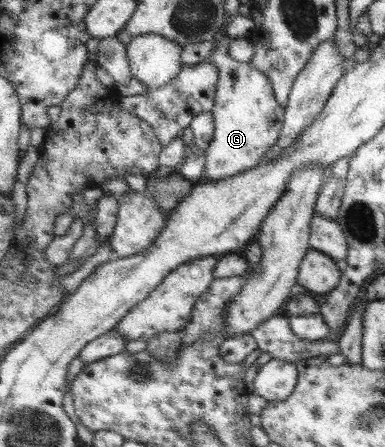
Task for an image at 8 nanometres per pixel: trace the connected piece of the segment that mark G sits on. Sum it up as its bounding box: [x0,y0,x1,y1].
[204,39,285,180]

